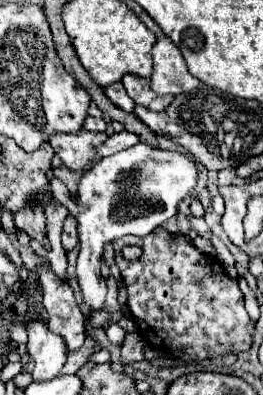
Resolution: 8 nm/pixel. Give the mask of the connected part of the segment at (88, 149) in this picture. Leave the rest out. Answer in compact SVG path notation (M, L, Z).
M81 127L73 133L53 133L49 137L51 147L61 157L63 165L67 165L73 171L85 171L89 167L89 161L97 153L97 145L101 145L107 139L105 133L93 133Z

